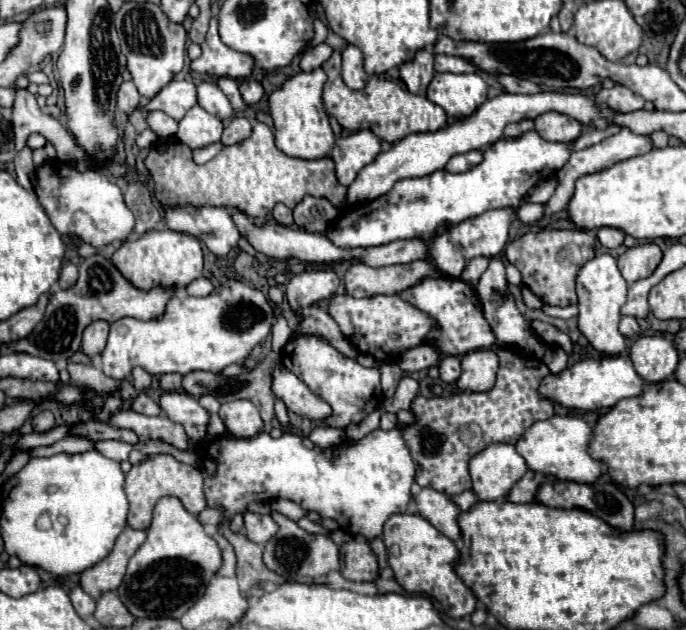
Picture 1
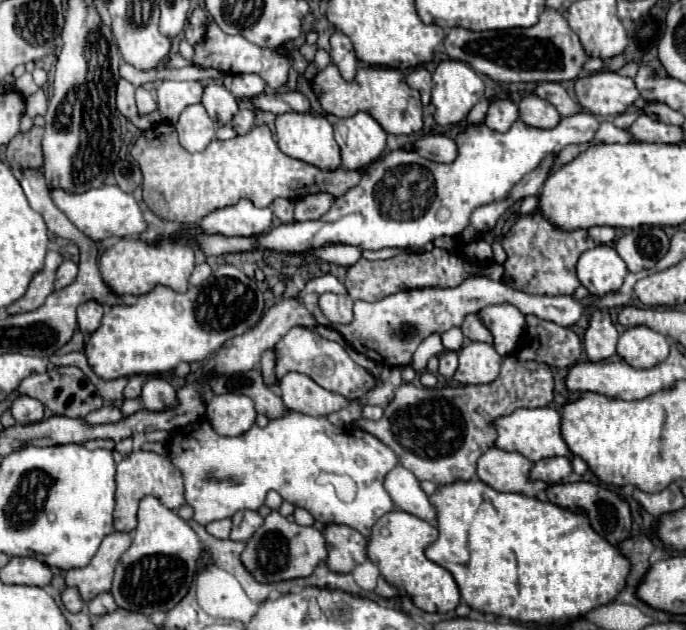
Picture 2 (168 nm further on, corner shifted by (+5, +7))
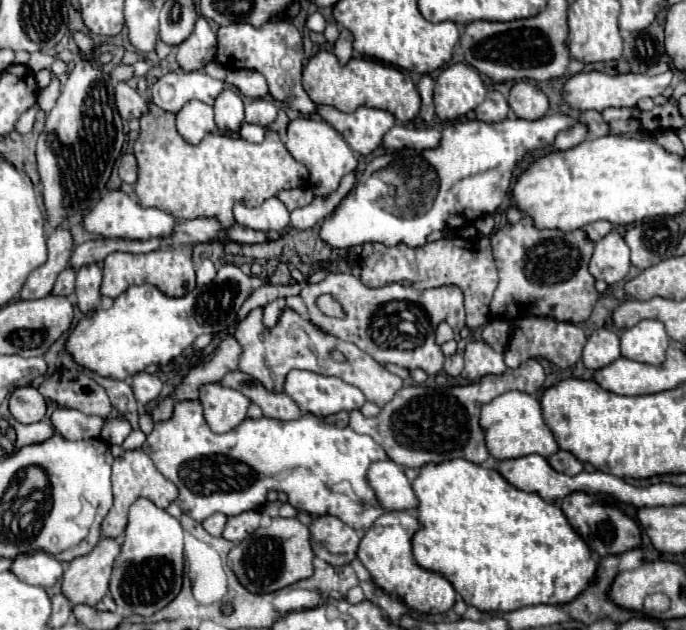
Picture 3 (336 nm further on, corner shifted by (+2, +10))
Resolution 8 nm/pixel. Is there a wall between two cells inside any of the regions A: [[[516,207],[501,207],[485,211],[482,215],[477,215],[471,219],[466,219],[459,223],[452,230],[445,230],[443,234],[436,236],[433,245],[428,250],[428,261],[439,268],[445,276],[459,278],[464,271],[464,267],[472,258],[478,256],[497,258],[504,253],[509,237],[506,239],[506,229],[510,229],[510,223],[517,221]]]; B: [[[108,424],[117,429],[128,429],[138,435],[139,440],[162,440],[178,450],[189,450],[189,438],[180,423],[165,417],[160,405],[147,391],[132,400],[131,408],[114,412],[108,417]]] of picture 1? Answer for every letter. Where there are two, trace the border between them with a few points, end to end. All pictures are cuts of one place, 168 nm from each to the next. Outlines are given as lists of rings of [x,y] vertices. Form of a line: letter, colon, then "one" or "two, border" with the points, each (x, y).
A: one
B: two, border (131, 408), (147, 415), (162, 413)

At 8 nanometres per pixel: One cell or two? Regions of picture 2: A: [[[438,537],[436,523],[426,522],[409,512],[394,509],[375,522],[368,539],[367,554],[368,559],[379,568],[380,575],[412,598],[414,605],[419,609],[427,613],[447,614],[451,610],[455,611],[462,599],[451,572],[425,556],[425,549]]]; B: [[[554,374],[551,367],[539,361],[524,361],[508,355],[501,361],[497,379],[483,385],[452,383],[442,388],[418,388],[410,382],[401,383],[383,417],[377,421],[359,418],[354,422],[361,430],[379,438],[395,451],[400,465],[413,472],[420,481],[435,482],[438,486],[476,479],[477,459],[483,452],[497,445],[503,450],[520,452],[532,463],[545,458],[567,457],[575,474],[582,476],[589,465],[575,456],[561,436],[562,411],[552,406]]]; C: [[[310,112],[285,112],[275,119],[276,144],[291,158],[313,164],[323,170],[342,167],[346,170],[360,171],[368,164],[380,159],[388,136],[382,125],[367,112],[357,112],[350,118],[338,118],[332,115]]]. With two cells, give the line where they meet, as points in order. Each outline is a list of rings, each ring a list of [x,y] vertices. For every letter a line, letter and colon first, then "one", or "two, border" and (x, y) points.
A: one
B: two, border (551, 406), (519, 407), (507, 415), (501, 416), (493, 425), (496, 430), (495, 444)
C: two, border (326, 115), (325, 117), (331, 125), (333, 137), (338, 145), (340, 166)

